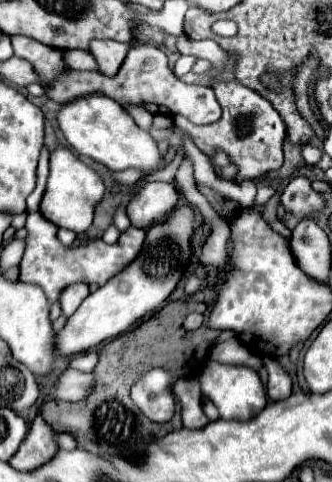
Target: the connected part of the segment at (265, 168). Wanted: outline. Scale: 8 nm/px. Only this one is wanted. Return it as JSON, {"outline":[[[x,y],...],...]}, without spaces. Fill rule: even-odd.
{"outline":[[[213,82],[211,88],[215,90],[217,102],[223,108],[223,116],[221,120],[217,120],[215,124],[207,124],[207,126],[197,126],[191,124],[187,118],[175,116],[175,124],[189,134],[189,138],[195,142],[195,146],[211,156],[215,150],[221,150],[229,156],[229,160],[233,160],[233,164],[237,166],[237,176],[235,182],[243,182],[243,180],[255,180],[261,178],[263,174],[271,172],[271,170],[279,170],[283,166],[283,140],[285,140],[285,122],[281,120],[279,112],[271,106],[269,100],[265,100],[263,96],[259,96],[255,90],[239,84],[239,82]],[[255,112],[257,116],[249,120],[249,114]]]}

